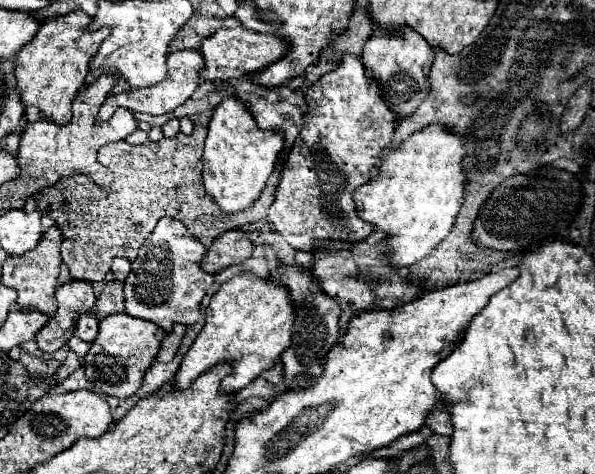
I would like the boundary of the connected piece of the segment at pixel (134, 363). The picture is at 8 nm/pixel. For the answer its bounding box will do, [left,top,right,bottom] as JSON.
[84,313,166,399]

